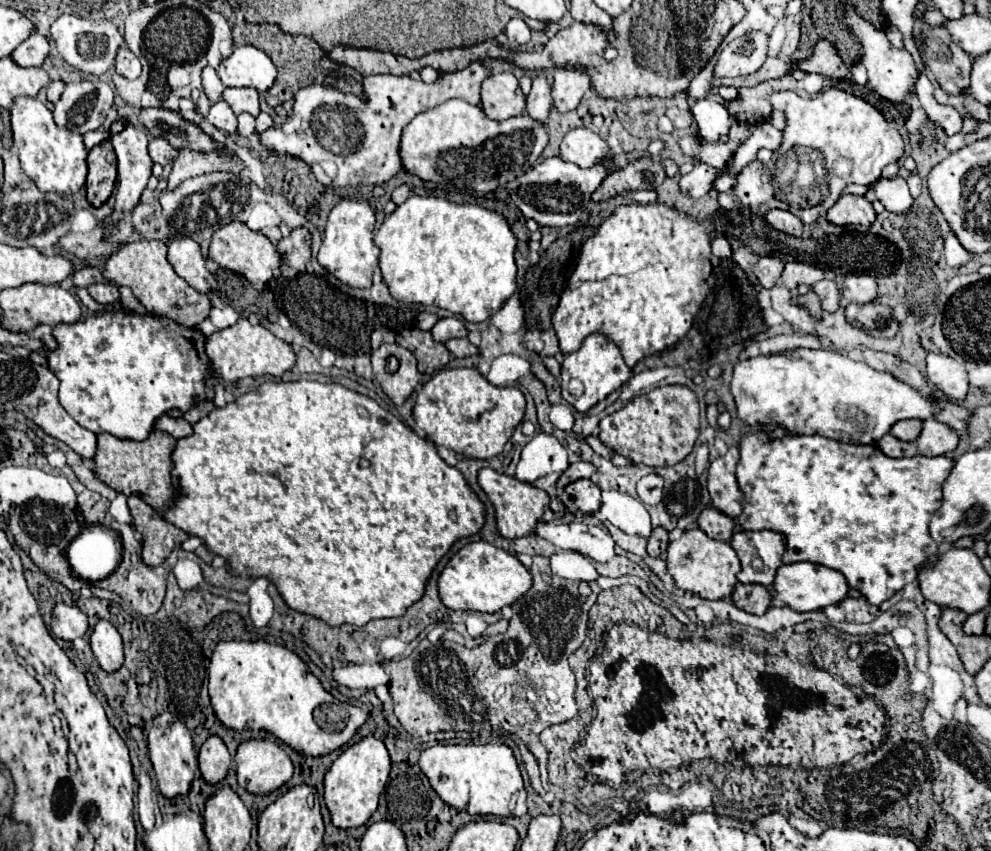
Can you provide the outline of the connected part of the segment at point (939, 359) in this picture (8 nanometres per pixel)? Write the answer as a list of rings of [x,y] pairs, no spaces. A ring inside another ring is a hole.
[[[930,352],[926,358],[926,364],[928,364],[928,368],[926,368],[928,380],[940,392],[944,392],[948,398],[964,400],[964,396],[968,392],[968,376],[966,376],[966,368],[962,362],[954,360],[952,356],[946,356],[946,354]]]

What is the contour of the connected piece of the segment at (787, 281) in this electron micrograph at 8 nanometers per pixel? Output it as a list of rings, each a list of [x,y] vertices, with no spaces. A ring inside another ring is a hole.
[[[788,262],[784,272],[782,272],[782,282],[790,290],[796,290],[800,284],[812,286],[822,278],[824,278],[822,270],[818,270],[814,266],[808,266],[808,264],[800,264],[800,262]]]

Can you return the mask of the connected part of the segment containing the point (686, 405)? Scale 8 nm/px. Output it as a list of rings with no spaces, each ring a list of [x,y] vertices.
[[[682,384],[658,386],[648,394],[634,396],[624,408],[604,416],[600,420],[600,440],[616,450],[618,454],[630,458],[644,466],[672,466],[684,460],[698,438],[700,432],[700,404],[698,396]]]

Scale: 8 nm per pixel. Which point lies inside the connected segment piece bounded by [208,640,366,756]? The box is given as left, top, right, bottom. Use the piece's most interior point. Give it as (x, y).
(258, 685)

